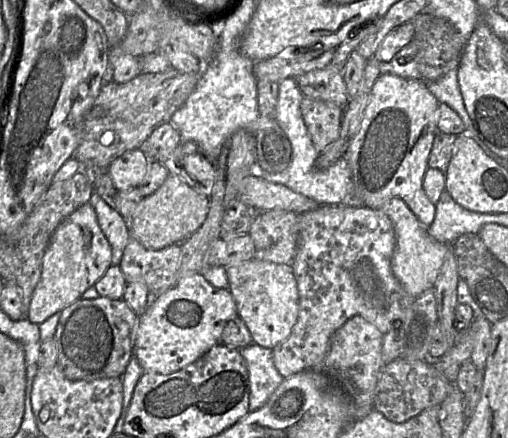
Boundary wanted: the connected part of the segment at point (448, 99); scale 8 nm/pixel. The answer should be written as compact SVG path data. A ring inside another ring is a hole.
M457 69L451 70L437 81L427 82L427 86L439 103L447 104L461 117L465 128L468 129L465 129L462 132L462 135L471 136L476 139L460 91Z

